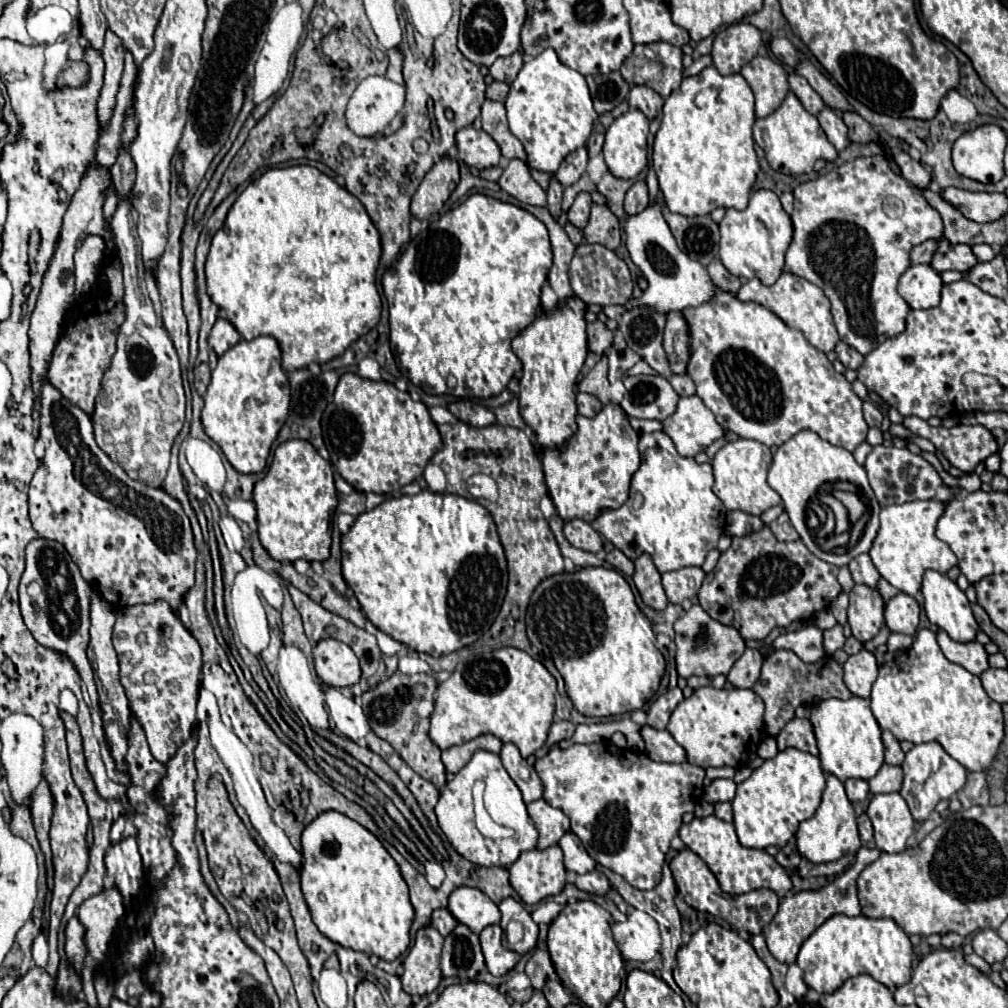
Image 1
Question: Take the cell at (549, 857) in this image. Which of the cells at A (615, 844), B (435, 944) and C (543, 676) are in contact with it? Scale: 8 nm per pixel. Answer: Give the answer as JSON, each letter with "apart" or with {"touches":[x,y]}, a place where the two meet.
{"A":"apart","B":"apart","C":"apart"}

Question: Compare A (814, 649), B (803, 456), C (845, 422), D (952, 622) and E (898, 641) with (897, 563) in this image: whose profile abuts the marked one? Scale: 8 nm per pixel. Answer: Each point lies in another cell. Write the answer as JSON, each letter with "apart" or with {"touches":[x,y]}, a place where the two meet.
{"A":"apart","B":{"touches":[877,530]},"C":"apart","D":{"touches":[924,574]},"E":"apart"}

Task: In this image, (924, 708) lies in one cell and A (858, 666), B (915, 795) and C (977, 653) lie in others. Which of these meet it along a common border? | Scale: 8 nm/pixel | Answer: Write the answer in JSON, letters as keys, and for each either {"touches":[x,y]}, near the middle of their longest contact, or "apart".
{"A":{"touches":[874,681]},"B":{"touches":[946,752]},"C":{"touches":[952,661]}}

